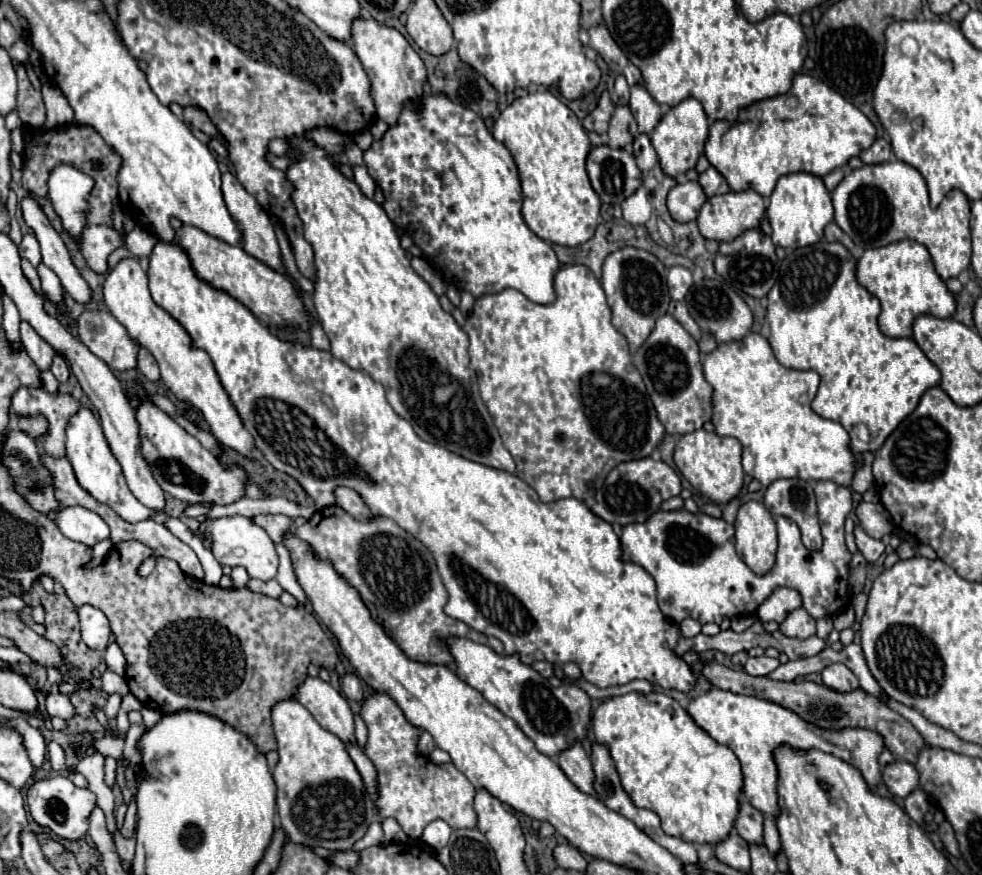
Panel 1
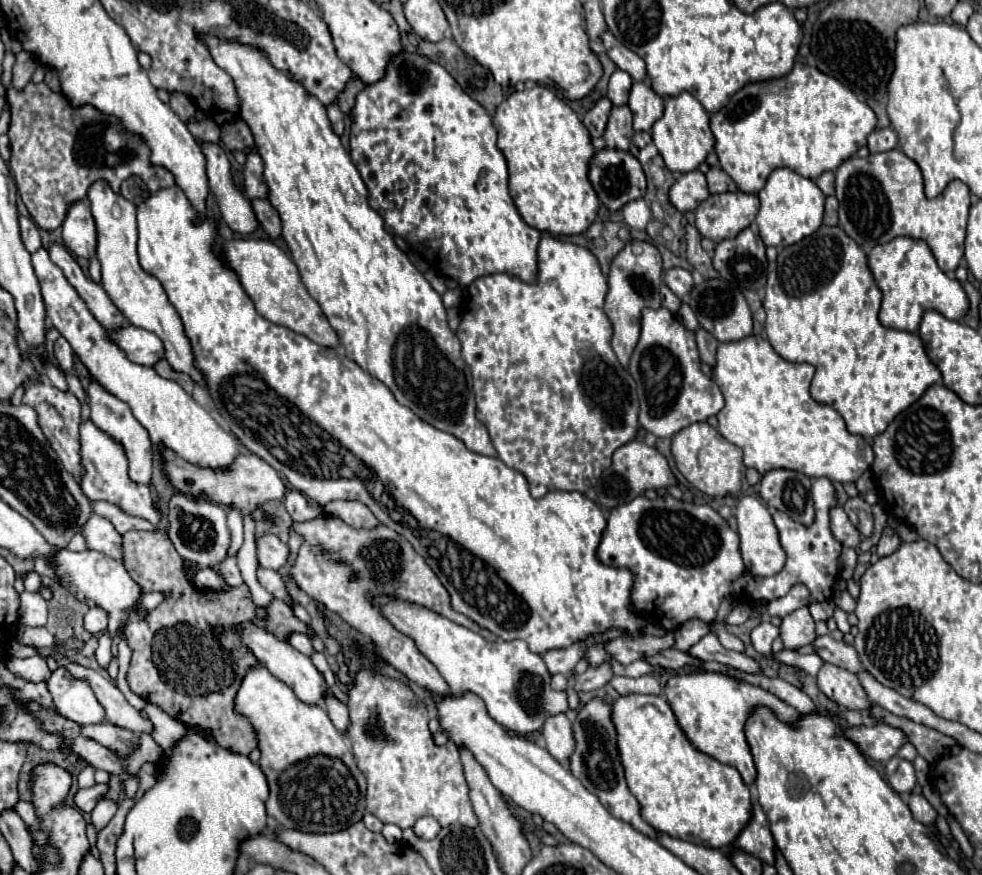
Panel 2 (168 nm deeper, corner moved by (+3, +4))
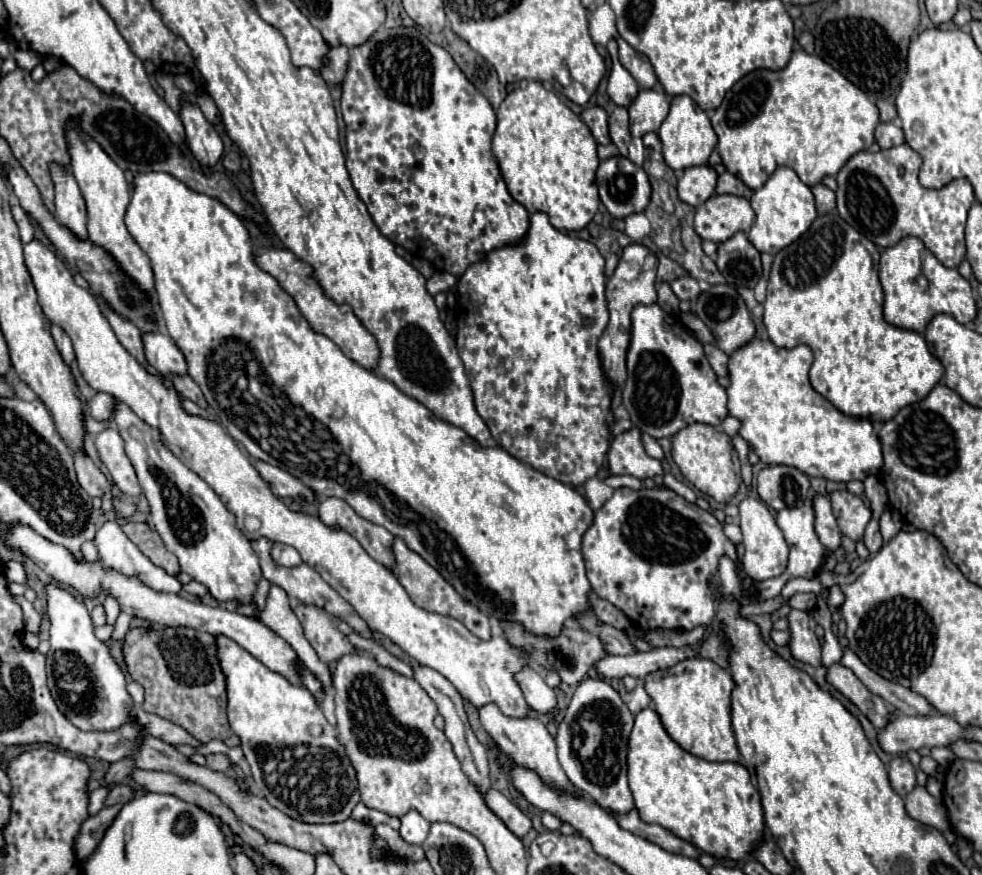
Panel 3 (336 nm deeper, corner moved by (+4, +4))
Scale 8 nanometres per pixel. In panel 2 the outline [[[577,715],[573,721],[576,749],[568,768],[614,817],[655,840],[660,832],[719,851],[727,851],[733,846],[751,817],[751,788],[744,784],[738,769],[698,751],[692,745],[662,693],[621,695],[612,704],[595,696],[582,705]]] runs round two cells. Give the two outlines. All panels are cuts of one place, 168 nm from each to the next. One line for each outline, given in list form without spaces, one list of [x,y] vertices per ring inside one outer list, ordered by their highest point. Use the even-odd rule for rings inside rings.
[[[639,693],[621,695],[621,697],[618,697],[618,699],[611,704],[611,718],[616,731],[617,749],[619,751],[627,787],[629,791],[632,792],[632,795],[638,799],[641,806],[642,817],[644,817],[647,823],[650,823],[650,825],[660,833],[669,835],[672,838],[682,839],[682,841],[688,841],[688,843],[696,843],[696,845],[710,847],[710,849],[719,851],[727,851],[727,849],[731,848],[738,834],[742,832],[742,828],[748,823],[752,813],[751,788],[744,784],[744,780],[742,780],[738,769],[731,765],[725,765],[721,761],[718,761],[718,759],[714,759],[714,757],[702,753],[702,751],[698,751],[698,749],[692,745],[690,739],[686,737],[686,733],[682,731],[682,727],[678,725],[676,715],[674,715],[670,703],[668,703],[662,693],[659,695]]]
[[[595,696],[582,705],[577,711],[577,715],[578,717],[573,721],[576,749],[567,764],[572,775],[578,778],[590,793],[594,793],[601,805],[604,805],[614,817],[626,821],[640,833],[657,840],[659,831],[642,817],[640,803],[627,787],[617,749],[616,731],[612,724],[611,704],[607,704],[601,697]]]

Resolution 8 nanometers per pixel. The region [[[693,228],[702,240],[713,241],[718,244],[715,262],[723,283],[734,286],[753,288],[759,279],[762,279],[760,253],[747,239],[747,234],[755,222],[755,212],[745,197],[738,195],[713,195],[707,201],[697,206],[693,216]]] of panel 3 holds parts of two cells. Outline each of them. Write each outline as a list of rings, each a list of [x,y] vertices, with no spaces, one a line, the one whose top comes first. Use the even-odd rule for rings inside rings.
[[[716,194],[697,206],[693,218],[697,235],[719,244],[737,232],[748,234],[756,216],[745,197]]]
[[[737,232],[719,243],[715,262],[723,283],[736,289],[753,288],[762,279],[760,253],[747,239],[746,233]]]

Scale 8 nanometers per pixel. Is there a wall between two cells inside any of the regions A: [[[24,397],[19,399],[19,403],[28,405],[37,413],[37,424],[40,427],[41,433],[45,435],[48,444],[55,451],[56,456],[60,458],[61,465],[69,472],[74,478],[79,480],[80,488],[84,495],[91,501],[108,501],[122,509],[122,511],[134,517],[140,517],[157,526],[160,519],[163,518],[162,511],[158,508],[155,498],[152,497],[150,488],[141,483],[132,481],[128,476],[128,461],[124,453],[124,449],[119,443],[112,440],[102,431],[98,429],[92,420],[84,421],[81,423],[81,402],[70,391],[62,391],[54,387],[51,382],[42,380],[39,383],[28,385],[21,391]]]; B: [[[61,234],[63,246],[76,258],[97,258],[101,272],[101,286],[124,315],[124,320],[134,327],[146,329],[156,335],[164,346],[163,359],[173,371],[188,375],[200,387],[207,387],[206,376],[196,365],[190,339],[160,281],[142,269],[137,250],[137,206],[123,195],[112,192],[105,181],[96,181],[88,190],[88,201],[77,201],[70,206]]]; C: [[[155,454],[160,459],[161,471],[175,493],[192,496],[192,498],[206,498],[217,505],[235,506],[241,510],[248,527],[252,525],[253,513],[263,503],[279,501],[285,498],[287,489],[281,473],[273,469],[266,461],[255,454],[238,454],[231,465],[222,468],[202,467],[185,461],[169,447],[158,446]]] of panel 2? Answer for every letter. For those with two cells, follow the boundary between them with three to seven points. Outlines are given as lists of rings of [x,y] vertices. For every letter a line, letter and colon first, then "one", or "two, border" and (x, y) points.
A: two, border (80, 422), (78, 426), (78, 452), (82, 472), (78, 479)
B: two, border (88, 201), (97, 232), (95, 256)
C: one

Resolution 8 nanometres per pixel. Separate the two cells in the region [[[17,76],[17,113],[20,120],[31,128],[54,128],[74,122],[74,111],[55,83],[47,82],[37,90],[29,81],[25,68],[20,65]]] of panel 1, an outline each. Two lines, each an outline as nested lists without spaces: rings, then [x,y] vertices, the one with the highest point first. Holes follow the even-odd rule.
[[[20,65],[16,70],[17,76],[17,113],[20,120],[31,128],[44,126],[46,110],[41,90],[37,90],[29,81],[25,68]]]
[[[47,82],[41,86],[41,94],[46,110],[44,128],[54,128],[74,122],[74,111],[55,83]]]

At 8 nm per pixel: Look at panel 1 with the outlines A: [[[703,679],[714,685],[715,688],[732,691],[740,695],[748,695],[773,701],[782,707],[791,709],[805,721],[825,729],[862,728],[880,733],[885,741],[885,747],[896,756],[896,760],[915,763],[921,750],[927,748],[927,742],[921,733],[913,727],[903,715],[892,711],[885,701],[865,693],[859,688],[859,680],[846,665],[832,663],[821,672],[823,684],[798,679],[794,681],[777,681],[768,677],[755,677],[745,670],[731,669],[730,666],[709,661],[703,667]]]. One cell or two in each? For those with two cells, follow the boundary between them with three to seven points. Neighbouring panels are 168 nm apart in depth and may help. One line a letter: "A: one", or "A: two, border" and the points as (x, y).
A: two, border (821, 684), (825, 684), (840, 692), (847, 692), (858, 688)

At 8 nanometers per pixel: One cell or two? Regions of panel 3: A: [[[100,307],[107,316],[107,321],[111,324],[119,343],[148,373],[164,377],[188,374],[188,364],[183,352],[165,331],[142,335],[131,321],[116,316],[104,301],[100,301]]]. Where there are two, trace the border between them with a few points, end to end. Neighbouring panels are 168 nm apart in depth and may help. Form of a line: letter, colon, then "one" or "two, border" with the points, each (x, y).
A: two, border (143, 335), (141, 340), (146, 360), (160, 375)

